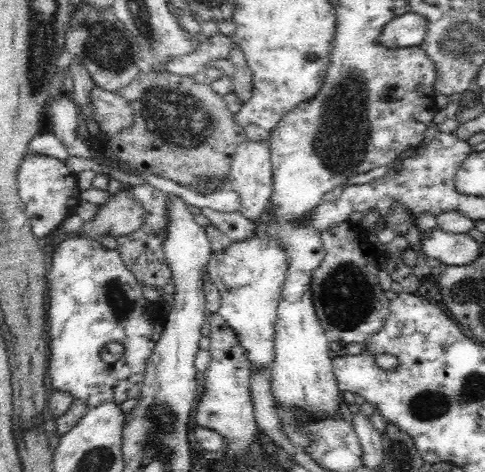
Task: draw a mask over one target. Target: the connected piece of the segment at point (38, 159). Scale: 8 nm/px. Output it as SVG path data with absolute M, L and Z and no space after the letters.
M26 153L16 179L19 197L30 216L32 233L42 242L49 239L52 231L62 225L66 217L76 214L80 198L84 195L66 162L48 155Z

